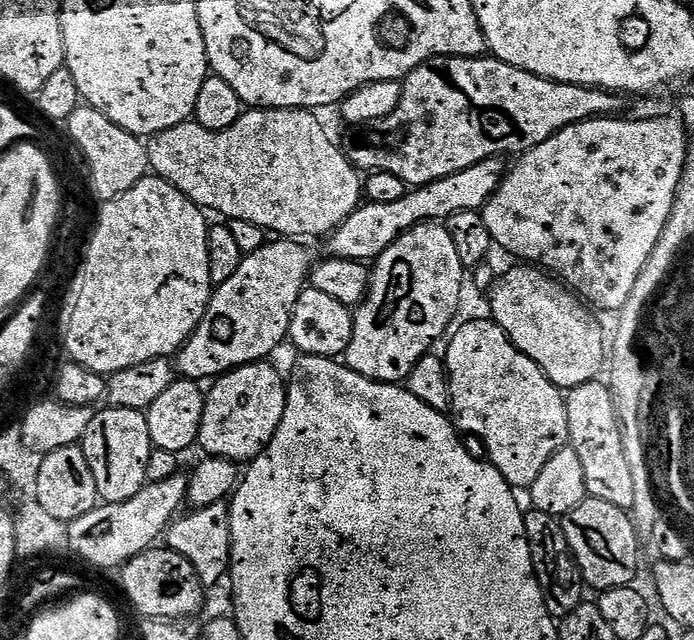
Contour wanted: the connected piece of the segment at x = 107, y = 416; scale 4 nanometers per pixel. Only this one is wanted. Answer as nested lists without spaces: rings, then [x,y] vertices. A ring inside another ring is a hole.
[[[104,406],[99,411],[93,415],[82,441],[86,462],[90,466],[90,474],[94,474],[97,497],[106,504],[125,504],[127,500],[134,498],[136,494],[142,491],[145,484],[149,483],[146,466],[150,466],[150,454],[153,446],[148,418],[144,412],[129,408]]]

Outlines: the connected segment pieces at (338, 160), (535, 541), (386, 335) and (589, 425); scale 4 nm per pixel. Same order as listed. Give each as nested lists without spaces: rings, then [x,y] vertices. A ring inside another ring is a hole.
[[[254,108],[245,111],[238,118],[238,122],[234,122],[234,126],[230,126],[221,132],[211,132],[195,122],[179,124],[170,130],[160,132],[147,141],[148,162],[155,175],[160,176],[166,182],[170,182],[178,190],[182,190],[182,194],[186,194],[186,198],[193,200],[199,208],[203,208],[209,213],[217,212],[220,215],[217,217],[250,222],[254,226],[263,228],[265,233],[275,234],[280,238],[308,238],[304,236],[321,236],[321,238],[324,238],[343,226],[350,218],[350,214],[354,214],[354,210],[360,207],[362,203],[362,176],[348,160],[347,151],[341,145],[339,148],[328,137],[327,130],[320,125],[320,120],[316,116],[319,115],[302,108]]]
[[[533,511],[524,514],[524,525],[532,551],[532,561],[540,589],[544,595],[550,614],[557,618],[569,616],[578,606],[585,603],[586,585],[580,567],[572,557],[568,539],[564,533],[564,525],[559,519],[545,512]]]
[[[440,222],[414,226],[402,234],[378,257],[370,268],[368,294],[352,317],[352,337],[346,353],[349,368],[379,384],[400,384],[407,381],[410,370],[421,358],[433,351],[433,344],[442,338],[458,310],[458,298],[466,269],[447,227]]]
[[[599,379],[586,382],[567,393],[568,401],[568,444],[582,461],[582,474],[586,474],[586,490],[593,500],[610,502],[631,510],[634,506],[634,481],[630,464],[626,460],[618,414],[615,413],[611,390]]]

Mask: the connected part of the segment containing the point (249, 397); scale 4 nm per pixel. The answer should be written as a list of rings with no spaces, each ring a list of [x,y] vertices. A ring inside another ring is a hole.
[[[257,362],[235,368],[233,372],[219,377],[211,385],[212,389],[207,389],[198,444],[205,448],[208,456],[251,462],[264,453],[282,422],[288,401],[285,377],[280,377],[279,370],[270,365]]]

